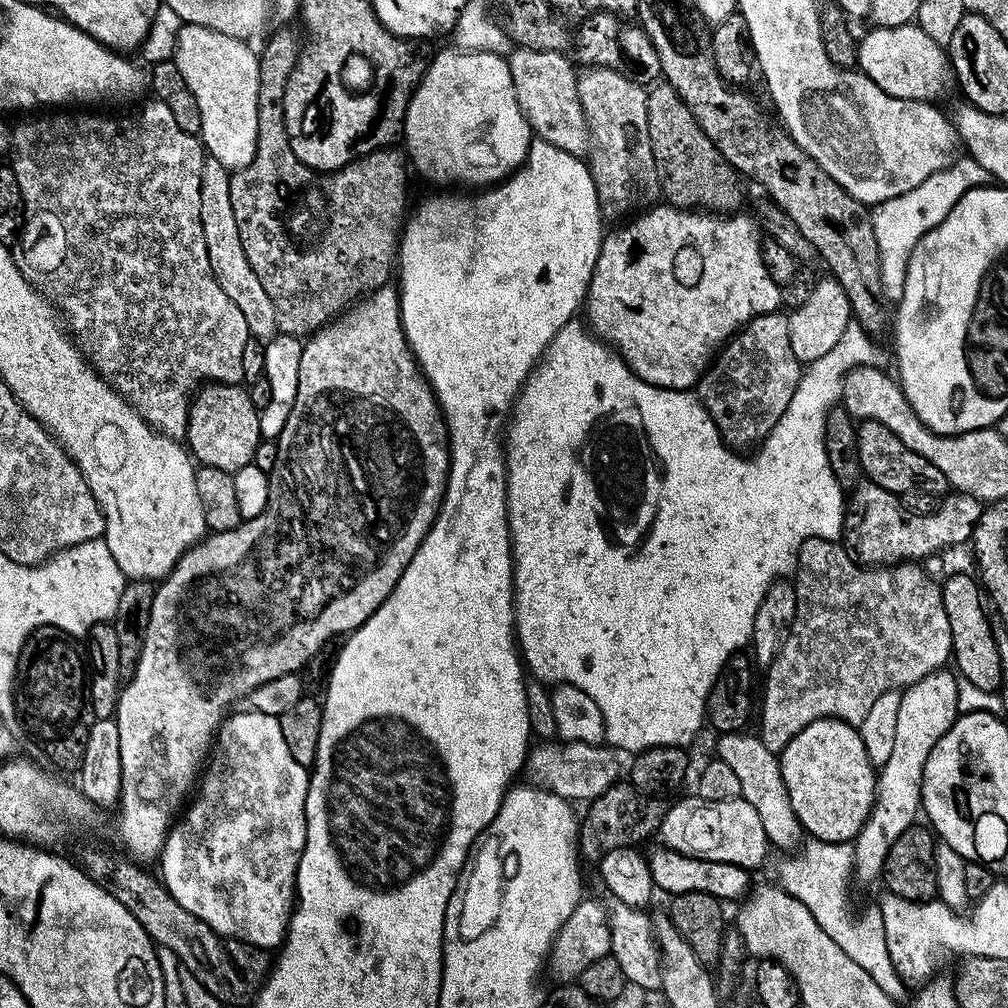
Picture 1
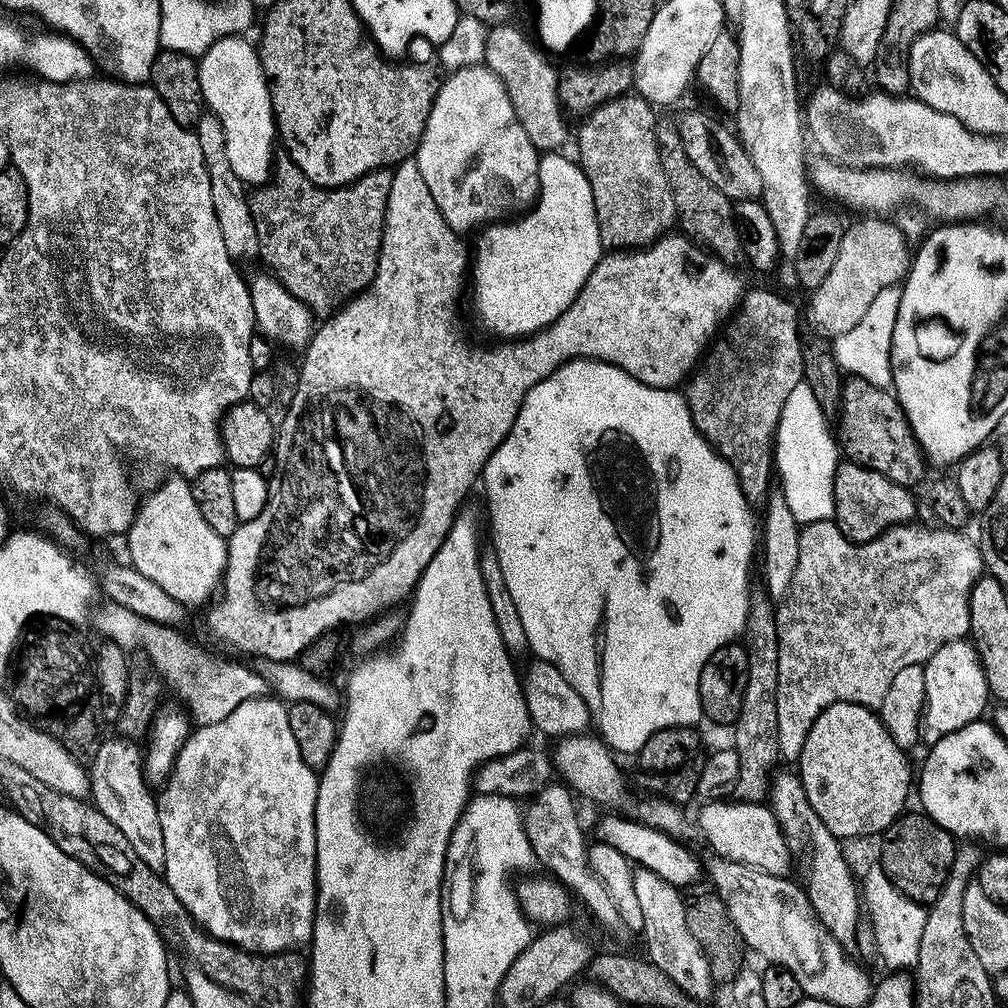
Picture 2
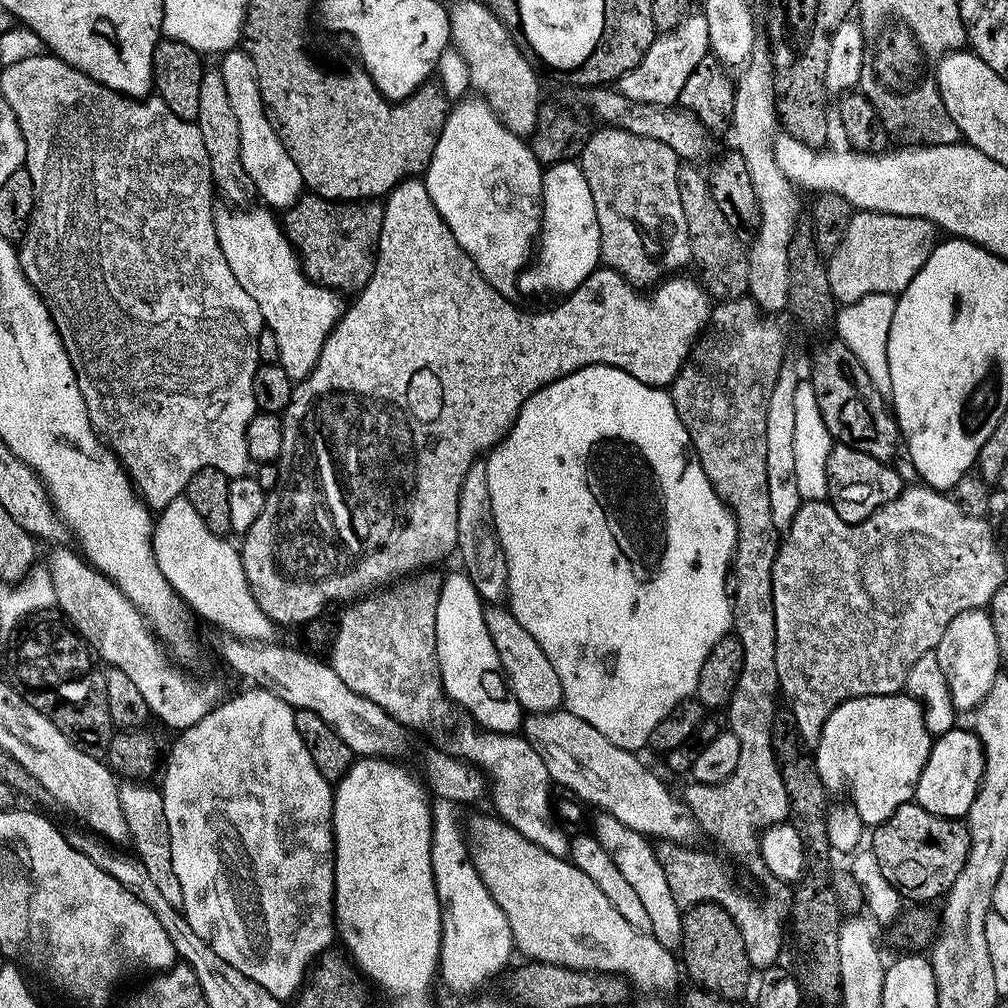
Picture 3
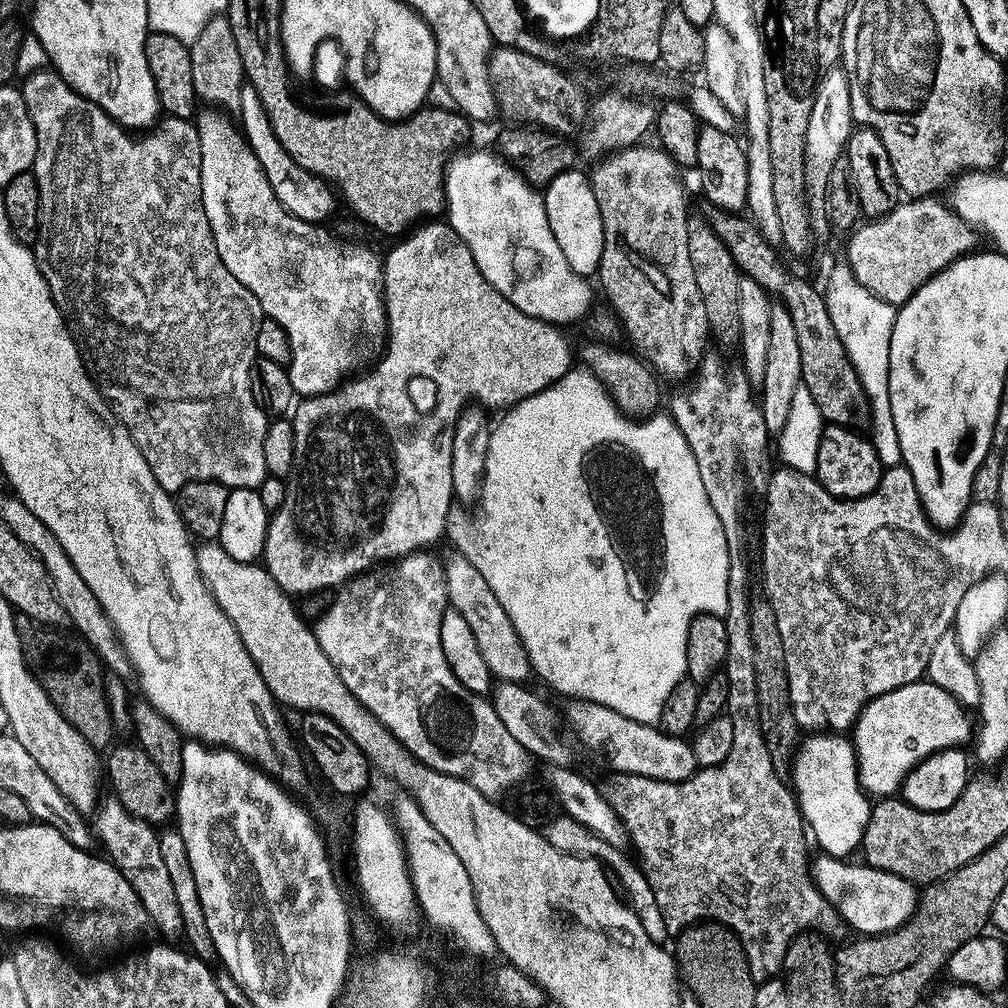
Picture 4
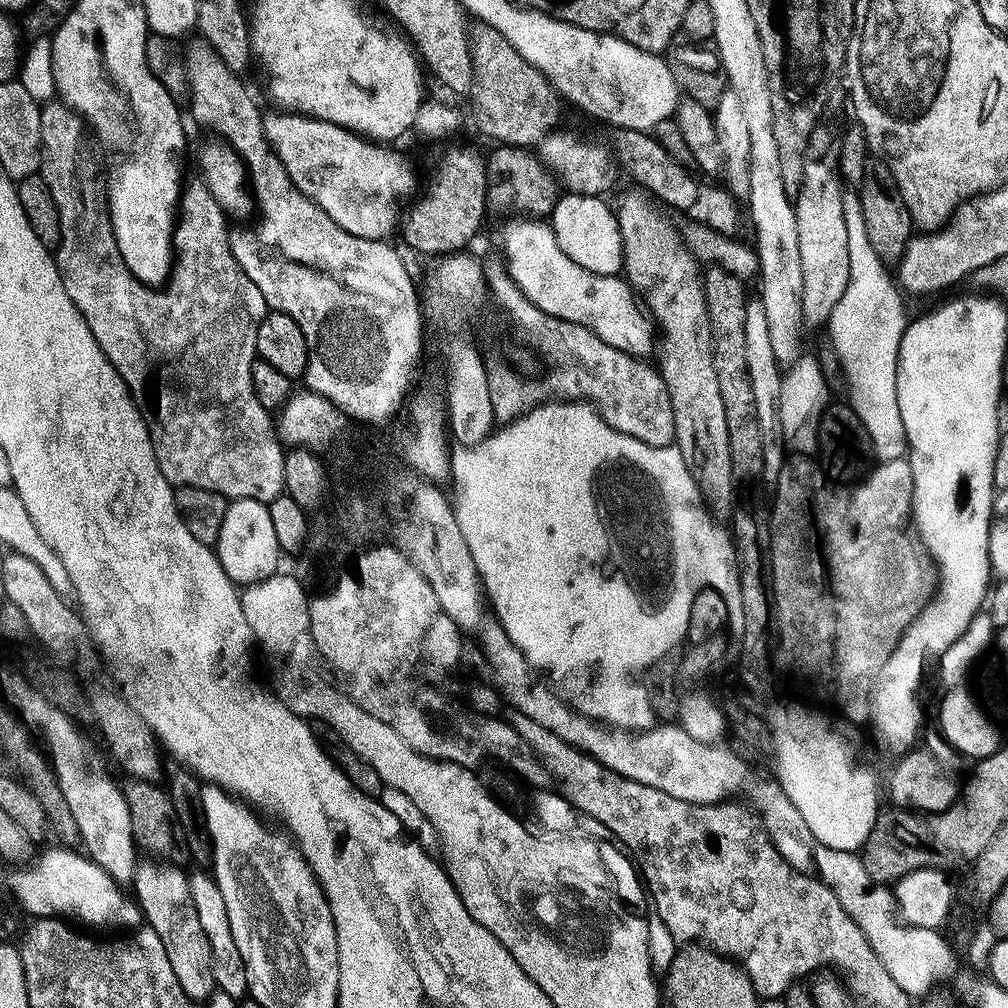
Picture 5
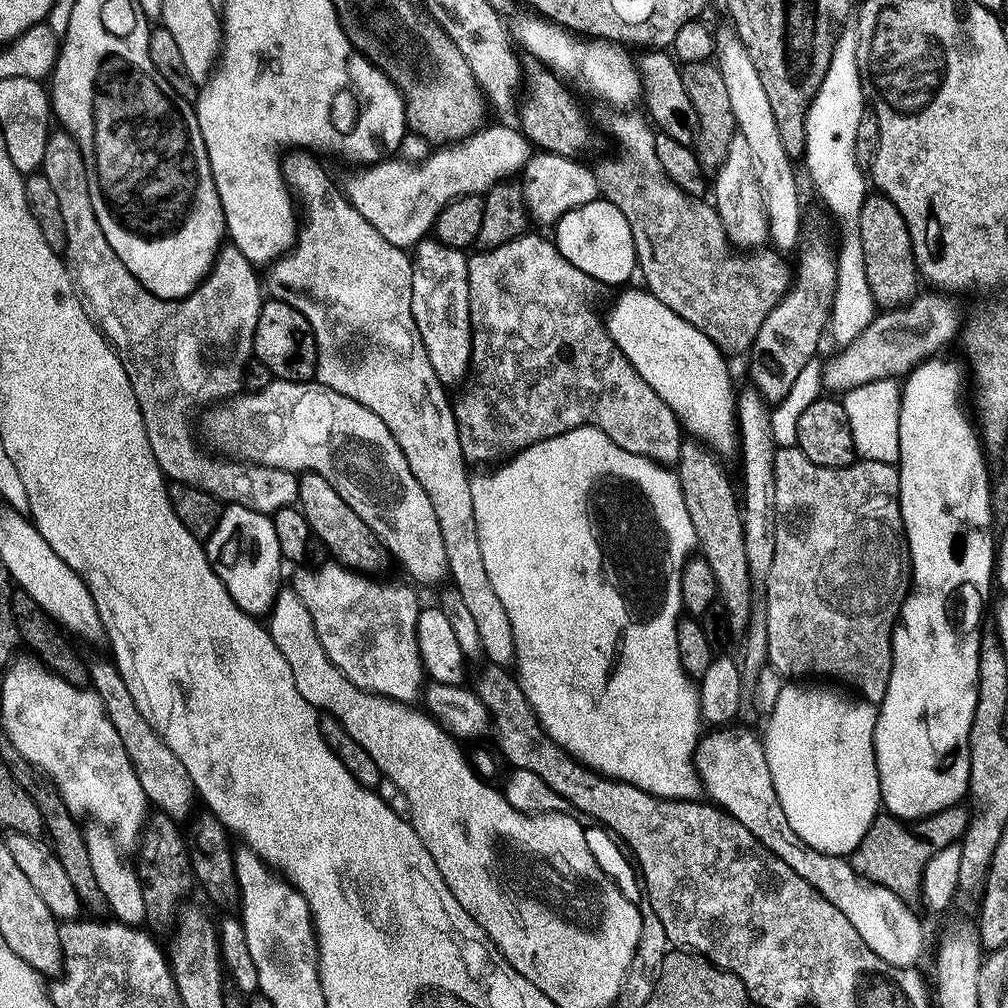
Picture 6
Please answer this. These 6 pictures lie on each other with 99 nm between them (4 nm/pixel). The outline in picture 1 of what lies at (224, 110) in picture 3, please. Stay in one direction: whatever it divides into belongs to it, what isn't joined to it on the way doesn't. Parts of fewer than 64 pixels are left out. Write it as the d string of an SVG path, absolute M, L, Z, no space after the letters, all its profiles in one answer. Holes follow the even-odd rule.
M207 155L203 162L202 174L199 175L201 191L201 213L203 238L206 240L207 258L210 260L211 270L215 280L226 296L230 298L238 310L242 312L246 320L249 335L259 340L271 339L277 333L276 319L274 318L274 306L258 281L257 275L250 266L249 259L242 247L238 226L235 225L234 210L231 209L230 184L231 173L222 166L213 156Z

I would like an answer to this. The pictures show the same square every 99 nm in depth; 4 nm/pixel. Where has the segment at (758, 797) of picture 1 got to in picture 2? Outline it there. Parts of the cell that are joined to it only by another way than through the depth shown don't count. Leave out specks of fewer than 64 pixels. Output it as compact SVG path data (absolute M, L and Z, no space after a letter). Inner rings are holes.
M777 771L769 783L768 802L780 824L780 831L788 843L795 863L804 867L804 876L808 879L806 891L823 931L830 934L843 946L850 945L858 936L856 927L862 918L862 897L858 891L858 882L852 878L848 869L848 860L840 849L841 841L823 824L822 819L807 801L803 782L795 771Z

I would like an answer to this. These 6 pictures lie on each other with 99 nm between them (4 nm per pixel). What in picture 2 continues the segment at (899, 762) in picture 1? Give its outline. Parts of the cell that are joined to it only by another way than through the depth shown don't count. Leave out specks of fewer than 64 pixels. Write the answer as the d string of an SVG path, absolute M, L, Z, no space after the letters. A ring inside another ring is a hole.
M967 639L952 640L942 645L927 664L925 672L925 700L922 713L922 740L931 746L954 730L962 730L970 722L985 715L984 707L989 707L988 683L980 665L976 645Z

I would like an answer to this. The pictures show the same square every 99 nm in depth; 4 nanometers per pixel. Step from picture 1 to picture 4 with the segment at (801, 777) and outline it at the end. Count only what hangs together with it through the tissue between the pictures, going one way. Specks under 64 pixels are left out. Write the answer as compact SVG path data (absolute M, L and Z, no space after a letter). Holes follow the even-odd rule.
M927 678L872 699L852 727L861 788L874 798L893 797L903 787L905 777L926 757L964 745L974 732L964 710L953 695Z

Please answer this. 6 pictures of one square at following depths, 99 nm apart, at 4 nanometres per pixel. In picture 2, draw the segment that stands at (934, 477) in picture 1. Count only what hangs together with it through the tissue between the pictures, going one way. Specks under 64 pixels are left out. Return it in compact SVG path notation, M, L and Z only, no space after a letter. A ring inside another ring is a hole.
M849 375L843 381L841 390L838 426L843 455L851 458L854 463L874 470L906 489L911 489L912 484L923 478L924 464L926 465L924 451L916 440L899 400L889 389L881 388L860 376Z

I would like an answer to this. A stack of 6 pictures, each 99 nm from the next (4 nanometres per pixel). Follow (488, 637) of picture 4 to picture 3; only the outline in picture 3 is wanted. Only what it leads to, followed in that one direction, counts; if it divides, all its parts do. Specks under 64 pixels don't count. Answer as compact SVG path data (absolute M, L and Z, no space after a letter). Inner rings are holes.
M488 606L484 609L486 630L490 630L490 638L494 642L494 650L498 650L500 664L504 667L504 678L512 697L520 703L525 713L554 712L564 704L562 682L558 682L558 673L550 666L550 658L542 654L542 646L526 634L526 630L514 618L514 614L504 606Z

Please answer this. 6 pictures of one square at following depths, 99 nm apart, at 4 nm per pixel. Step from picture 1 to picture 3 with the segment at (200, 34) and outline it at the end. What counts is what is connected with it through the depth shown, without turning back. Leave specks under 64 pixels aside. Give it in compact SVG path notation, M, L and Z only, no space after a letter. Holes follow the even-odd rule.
M231 50L223 53L223 64L219 70L225 78L226 91L230 96L230 105L234 108L238 126L241 127L241 160L245 172L256 187L256 196L269 209L287 210L300 199L305 191L302 174L298 174L298 166L294 166L294 158L290 158L288 148L282 146L278 134L270 126L264 113L264 103L256 85L256 72L252 61L242 50Z

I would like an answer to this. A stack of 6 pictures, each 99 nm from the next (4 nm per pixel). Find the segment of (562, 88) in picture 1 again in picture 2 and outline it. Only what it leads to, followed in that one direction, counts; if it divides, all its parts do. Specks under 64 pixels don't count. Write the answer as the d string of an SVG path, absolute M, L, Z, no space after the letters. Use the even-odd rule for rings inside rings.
M513 23L498 24L487 29L484 64L506 86L514 114L518 114L518 122L522 122L526 134L530 134L530 142L534 142L541 153L552 154L563 149L560 147L567 142L569 121L560 107L557 69L552 69L551 62L543 56L545 53L537 48Z

